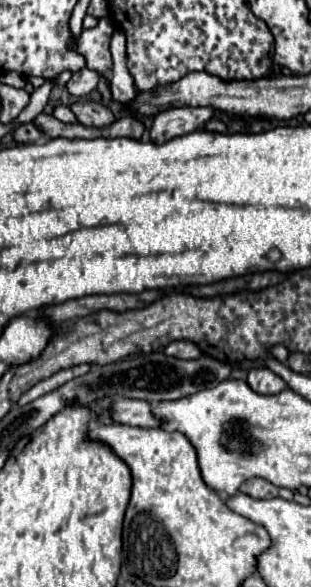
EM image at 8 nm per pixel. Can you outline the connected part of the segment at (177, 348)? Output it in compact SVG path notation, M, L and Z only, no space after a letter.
M171 341L165 347L165 353L173 355L173 357L179 357L179 359L197 359L201 355L199 347L191 341Z

